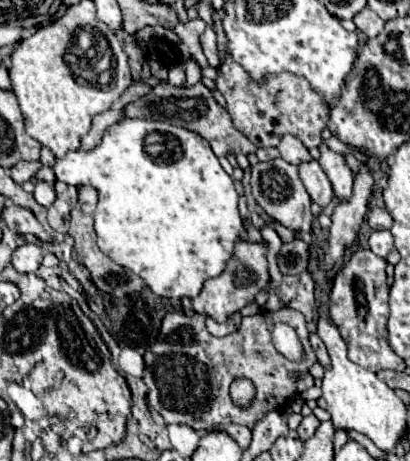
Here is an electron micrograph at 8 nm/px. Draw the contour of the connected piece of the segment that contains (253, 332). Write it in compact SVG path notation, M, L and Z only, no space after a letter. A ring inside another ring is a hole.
M282 307L274 313L260 311L258 315L244 317L240 327L226 337L214 337L208 333L206 315L172 311L162 319L156 343L150 345L144 353L146 369L142 381L148 387L148 407L160 413L166 425L178 423L188 425L194 431L210 431L214 425L240 423L252 429L254 423L266 415L266 411L284 411L292 403L290 399L296 399L302 391L314 385L314 379L308 373L312 363L316 363L316 355L308 343L304 315L290 307ZM278 321L296 329L304 349L302 361L296 363L286 359L272 345L272 327ZM292 371L302 371L304 379L292 381ZM236 377L248 377L256 385L256 399L248 409L236 407L228 395L228 387Z

